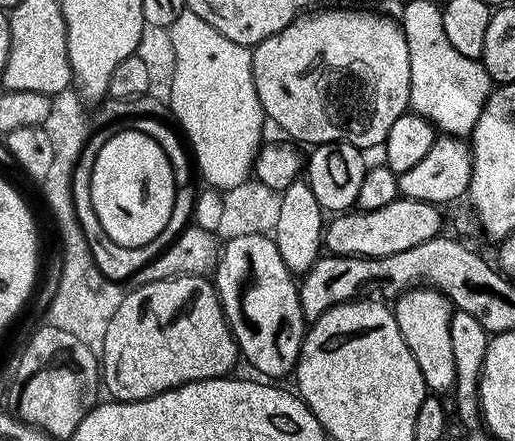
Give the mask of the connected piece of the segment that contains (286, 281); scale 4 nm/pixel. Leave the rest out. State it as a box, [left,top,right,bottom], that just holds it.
[213,234,308,381]

